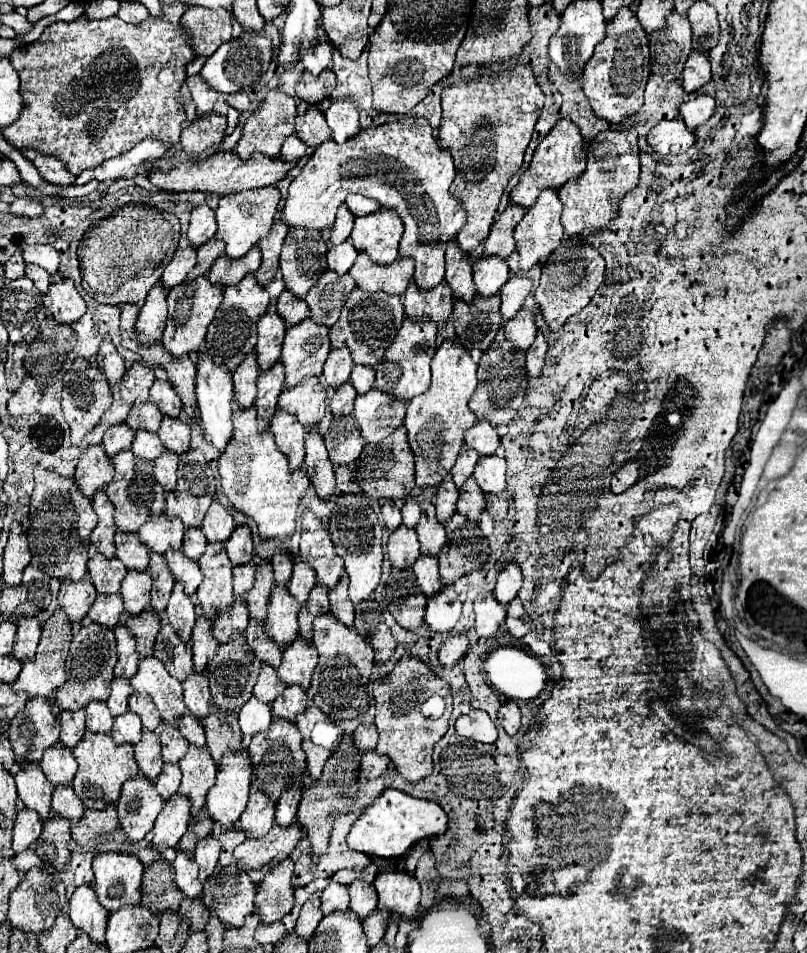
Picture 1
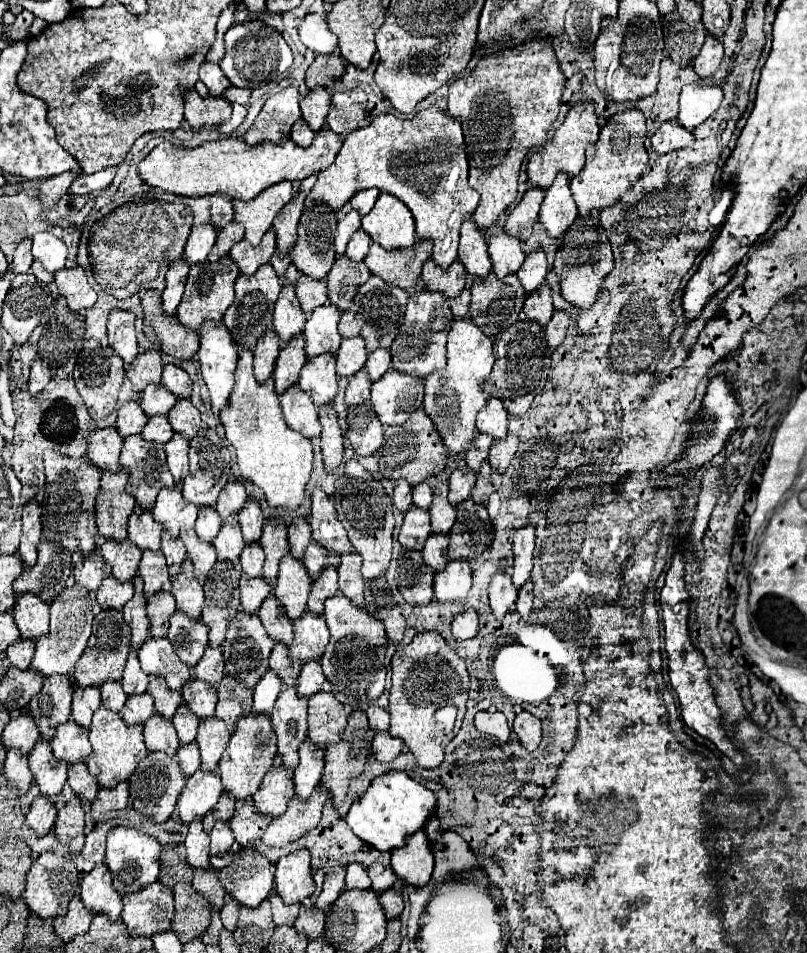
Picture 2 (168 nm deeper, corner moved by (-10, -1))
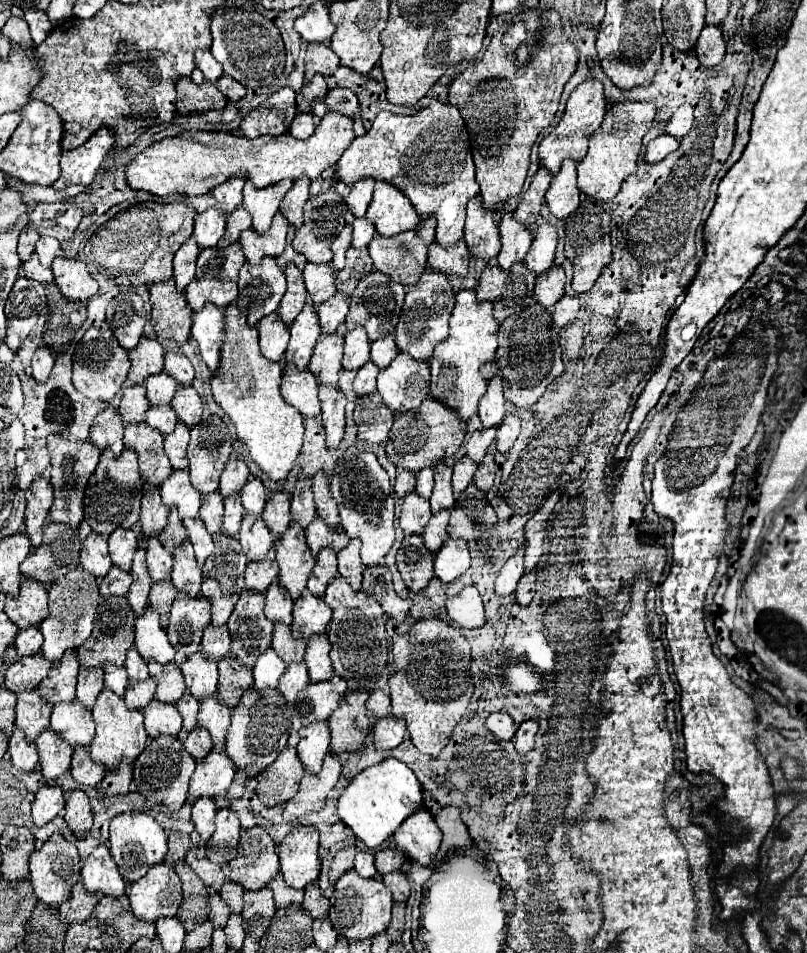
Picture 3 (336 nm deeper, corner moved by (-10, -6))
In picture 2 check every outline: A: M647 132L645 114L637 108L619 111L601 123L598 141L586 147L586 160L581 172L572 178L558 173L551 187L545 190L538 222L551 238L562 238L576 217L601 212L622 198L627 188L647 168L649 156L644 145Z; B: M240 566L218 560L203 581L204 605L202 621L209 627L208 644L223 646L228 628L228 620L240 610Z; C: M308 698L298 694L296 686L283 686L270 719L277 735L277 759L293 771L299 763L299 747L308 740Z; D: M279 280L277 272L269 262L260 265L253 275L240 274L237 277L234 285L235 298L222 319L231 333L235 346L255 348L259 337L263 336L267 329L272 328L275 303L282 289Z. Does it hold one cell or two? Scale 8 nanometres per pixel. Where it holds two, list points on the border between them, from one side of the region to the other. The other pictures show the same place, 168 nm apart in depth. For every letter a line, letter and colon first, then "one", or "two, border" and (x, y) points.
A: two, border (570, 178), (569, 187), (578, 215)
B: one
C: one
D: one

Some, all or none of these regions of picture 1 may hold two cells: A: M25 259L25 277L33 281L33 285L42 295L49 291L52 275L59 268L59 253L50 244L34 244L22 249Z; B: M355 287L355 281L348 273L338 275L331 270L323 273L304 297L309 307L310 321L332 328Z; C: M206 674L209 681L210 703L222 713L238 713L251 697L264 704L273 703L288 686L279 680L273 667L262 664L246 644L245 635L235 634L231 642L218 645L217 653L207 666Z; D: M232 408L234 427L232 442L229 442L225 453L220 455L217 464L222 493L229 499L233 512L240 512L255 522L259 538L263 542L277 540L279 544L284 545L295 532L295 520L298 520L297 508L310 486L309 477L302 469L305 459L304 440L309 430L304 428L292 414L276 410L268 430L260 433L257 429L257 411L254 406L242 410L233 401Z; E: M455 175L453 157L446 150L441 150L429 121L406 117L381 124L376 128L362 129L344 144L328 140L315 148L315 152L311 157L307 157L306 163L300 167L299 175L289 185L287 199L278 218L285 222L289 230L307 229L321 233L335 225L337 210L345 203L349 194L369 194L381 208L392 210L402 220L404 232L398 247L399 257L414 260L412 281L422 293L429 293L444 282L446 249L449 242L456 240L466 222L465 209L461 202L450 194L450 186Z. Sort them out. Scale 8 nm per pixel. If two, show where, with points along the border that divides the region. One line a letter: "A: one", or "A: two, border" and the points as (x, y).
A: two, border (26, 265), (29, 263), (40, 265), (52, 274)
B: one
C: two, border (262, 664), (252, 688), (252, 696)
D: two, border (268, 430), (272, 434), (276, 447), (286, 457), (288, 466), (292, 470), (301, 469)
E: one

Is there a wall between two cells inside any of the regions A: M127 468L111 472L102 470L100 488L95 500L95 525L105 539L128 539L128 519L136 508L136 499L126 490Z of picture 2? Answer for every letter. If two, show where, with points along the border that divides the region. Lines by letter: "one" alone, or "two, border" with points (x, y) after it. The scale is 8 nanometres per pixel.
A: one

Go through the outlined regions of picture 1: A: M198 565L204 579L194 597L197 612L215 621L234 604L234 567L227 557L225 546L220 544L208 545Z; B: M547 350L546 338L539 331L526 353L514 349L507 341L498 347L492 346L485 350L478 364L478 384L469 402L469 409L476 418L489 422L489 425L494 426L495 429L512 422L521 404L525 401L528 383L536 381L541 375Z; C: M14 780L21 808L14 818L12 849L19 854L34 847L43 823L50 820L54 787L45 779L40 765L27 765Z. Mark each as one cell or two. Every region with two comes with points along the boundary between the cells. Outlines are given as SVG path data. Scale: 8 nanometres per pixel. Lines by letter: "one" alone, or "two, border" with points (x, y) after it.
A: one
B: two, border (526, 353), (524, 357), (525, 377), (529, 381)
C: two, border (21, 808), (32, 809), (42, 823)

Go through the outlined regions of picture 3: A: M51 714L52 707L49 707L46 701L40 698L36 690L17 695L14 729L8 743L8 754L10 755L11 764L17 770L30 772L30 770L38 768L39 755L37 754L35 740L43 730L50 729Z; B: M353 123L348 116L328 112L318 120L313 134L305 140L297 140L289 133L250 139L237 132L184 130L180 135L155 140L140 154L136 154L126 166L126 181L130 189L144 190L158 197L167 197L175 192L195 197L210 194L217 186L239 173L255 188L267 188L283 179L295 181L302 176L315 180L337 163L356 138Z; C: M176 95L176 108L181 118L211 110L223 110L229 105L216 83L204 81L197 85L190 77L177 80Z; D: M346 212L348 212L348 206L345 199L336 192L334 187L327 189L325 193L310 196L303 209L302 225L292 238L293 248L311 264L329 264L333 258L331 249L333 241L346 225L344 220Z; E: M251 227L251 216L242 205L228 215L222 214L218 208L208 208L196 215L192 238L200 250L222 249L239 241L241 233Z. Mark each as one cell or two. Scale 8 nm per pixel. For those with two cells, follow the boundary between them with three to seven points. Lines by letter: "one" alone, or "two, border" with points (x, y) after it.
A: two, border (14, 727), (18, 727), (22, 731), (23, 736), (28, 741), (34, 743)
B: one
C: one
D: one
E: two, border (226, 215), (224, 233), (217, 242), (216, 247)

